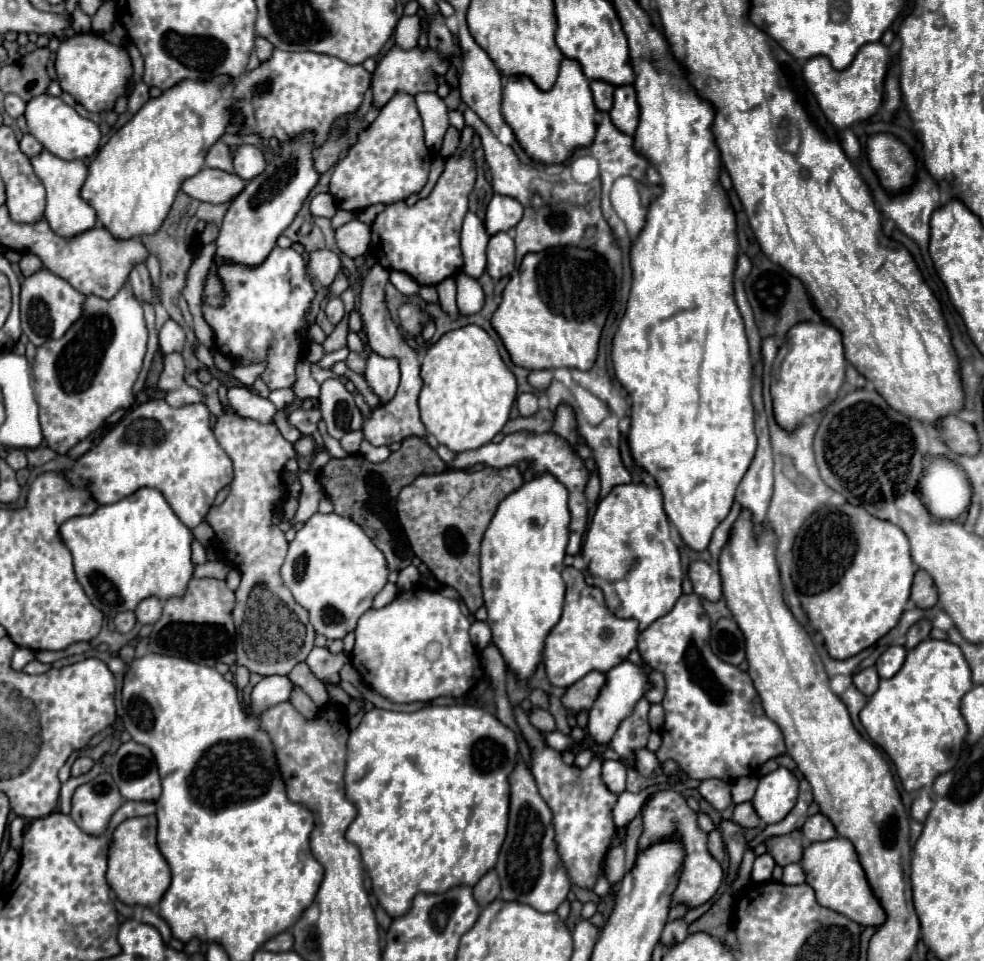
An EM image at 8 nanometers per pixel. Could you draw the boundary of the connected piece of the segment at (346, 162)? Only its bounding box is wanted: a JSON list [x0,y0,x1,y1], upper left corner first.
[330,94,434,212]

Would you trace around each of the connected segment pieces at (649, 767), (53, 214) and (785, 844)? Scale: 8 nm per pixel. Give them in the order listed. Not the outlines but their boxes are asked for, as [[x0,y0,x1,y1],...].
[[636,748,662,776],[32,150,96,238],[766,830,806,866]]

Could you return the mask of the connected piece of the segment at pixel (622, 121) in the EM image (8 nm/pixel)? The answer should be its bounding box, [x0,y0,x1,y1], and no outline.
[610,84,638,134]

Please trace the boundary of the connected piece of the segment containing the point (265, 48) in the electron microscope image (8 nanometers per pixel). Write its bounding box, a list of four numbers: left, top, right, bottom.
[256,36,274,62]

